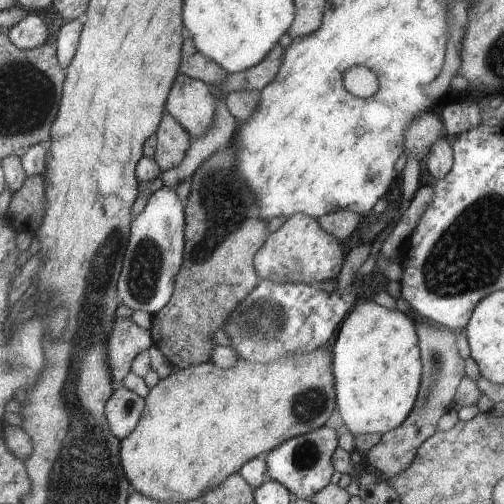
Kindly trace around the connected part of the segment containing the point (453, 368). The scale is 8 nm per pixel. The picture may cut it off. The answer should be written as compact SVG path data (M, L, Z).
M420 320L417 334L422 334L421 361L426 362L426 374L421 374L417 402L401 425L385 432L381 436L380 442L367 451L369 464L377 472L384 474L386 478L405 471L417 457L418 447L438 431L436 424L450 410L452 400L456 396L456 388L459 388L458 384L466 374L464 360L458 356L456 334L452 332L452 329L436 326L428 320Z

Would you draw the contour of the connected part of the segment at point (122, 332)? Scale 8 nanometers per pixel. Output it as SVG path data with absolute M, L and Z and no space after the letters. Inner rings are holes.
M118 317L111 332L108 345L108 360L116 388L122 386L123 378L131 371L138 353L152 346L150 330L140 328L132 317Z

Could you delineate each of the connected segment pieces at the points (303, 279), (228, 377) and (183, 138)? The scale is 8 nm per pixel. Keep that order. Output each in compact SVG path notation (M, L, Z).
M296 213L290 215L287 220L269 236L269 240L261 246L256 254L254 264L259 277L270 282L306 283L314 285L321 281L336 279L342 268L344 254L340 250L340 244L333 234L324 229L319 218Z
M322 347L312 353L295 354L294 357L282 358L272 363L254 363L249 360L241 360L236 362L232 368L226 370L218 368L210 362L202 363L185 369L176 369L167 378L160 379L158 384L149 389L148 396L145 398L144 415L140 420L140 424L128 437L121 439L122 466L130 484L132 484L132 491L146 495L151 499L166 501L167 503L193 501L208 493L210 489L216 489L218 485L224 483L232 474L238 473L253 458L272 452L278 445L282 445L291 438L309 433L314 428L323 427L326 424L326 420L330 418L330 414L334 412L334 408L336 408L337 392L334 392L334 376L332 376L330 364L333 364L332 356L330 356L328 350Z
M165 113L161 118L155 133L157 143L152 156L165 171L173 169L185 160L185 154L190 148L192 136L171 114Z

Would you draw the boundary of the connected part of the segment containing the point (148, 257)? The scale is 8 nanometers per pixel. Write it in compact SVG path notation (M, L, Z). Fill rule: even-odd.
M163 185L148 197L144 210L132 220L119 282L122 304L151 315L168 304L175 289L176 275L183 263L184 229L185 203L180 201L174 189Z

